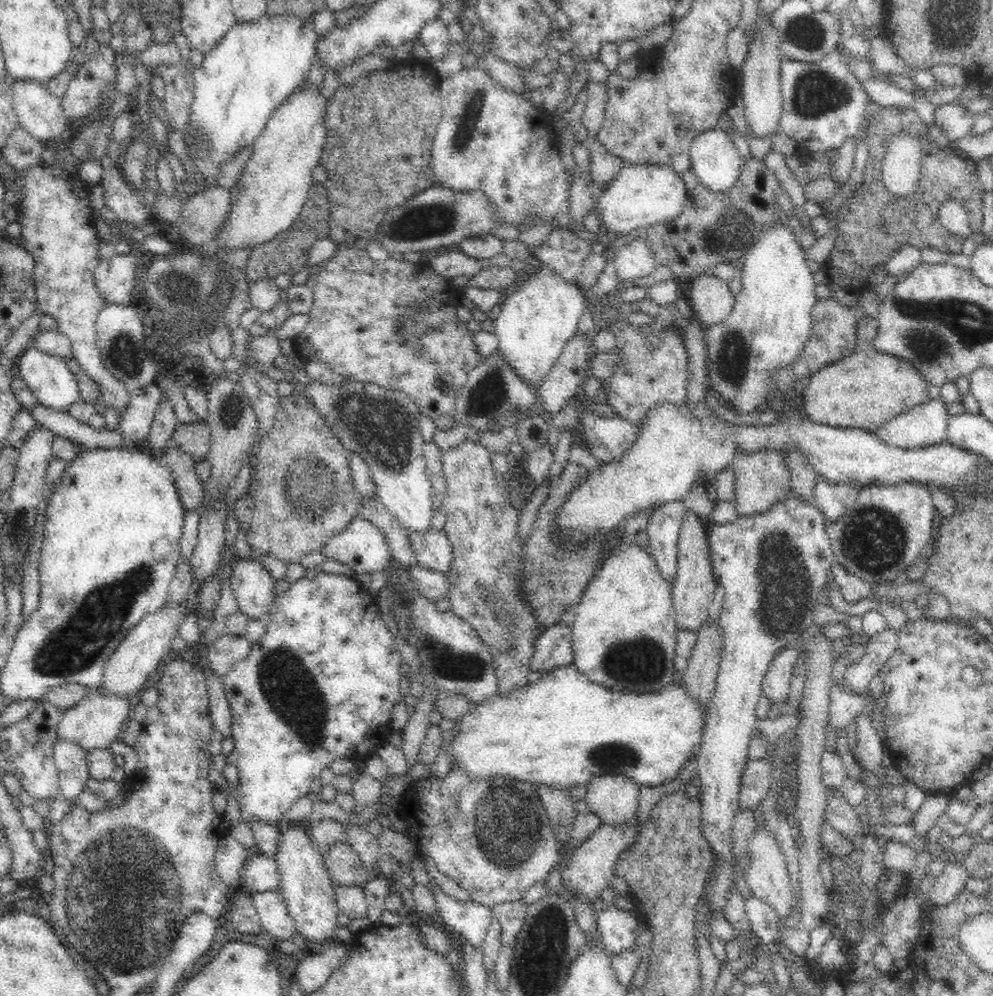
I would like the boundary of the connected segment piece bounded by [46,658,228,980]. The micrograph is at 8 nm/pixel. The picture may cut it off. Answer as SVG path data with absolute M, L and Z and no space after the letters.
M176 658L163 666L162 676L155 684L158 693L157 707L160 710L160 718L150 727L144 728L144 732L134 743L133 748L138 753L137 768L131 780L131 796L118 809L103 809L95 814L89 814L84 809L75 808L62 821L48 827L49 847L47 856L52 858L55 872L53 880L55 890L50 900L52 910L52 922L56 922L56 934L62 939L64 946L72 946L78 954L82 954L94 968L102 970L115 970L114 972L100 972L106 980L108 976L118 974L132 974L132 971L144 968L162 970L162 962L166 962L166 952L174 947L175 939L178 938L179 930L182 930L183 922L194 912L207 914L219 923L222 914L228 910L228 889L224 887L215 869L215 855L222 836L227 832L224 826L224 814L218 814L214 809L214 798L212 792L214 786L208 779L210 776L210 764L213 762L213 754L210 753L210 738L216 727L212 721L210 712L210 692L208 691L208 680L204 670L194 662Z

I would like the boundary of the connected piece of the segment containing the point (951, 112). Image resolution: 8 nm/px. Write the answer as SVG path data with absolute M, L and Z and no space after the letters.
M958 104L936 107L935 124L941 128L948 142L973 135L976 126L976 113Z

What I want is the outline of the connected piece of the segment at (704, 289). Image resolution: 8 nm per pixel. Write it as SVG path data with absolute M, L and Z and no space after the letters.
M711 273L700 275L685 290L693 318L704 329L722 325L730 316L735 298L722 279Z

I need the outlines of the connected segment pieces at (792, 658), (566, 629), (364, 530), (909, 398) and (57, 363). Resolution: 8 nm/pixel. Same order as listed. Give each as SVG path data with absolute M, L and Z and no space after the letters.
M794 645L786 646L774 655L773 661L763 676L762 684L762 692L770 703L786 702L798 655L799 648Z
M561 621L546 627L538 636L530 670L545 672L572 665L574 656L572 639L569 622Z
M364 517L354 518L344 532L324 546L322 553L348 564L359 575L384 572L394 560L384 533Z
M866 314L857 327L859 342L854 354L824 367L806 384L800 410L815 423L874 433L881 424L930 402L930 384L910 362L882 354L876 349L878 318Z
M37 349L24 352L20 355L22 360L18 362L18 377L33 391L39 405L54 410L55 412L66 412L81 399L80 386L77 376L74 375L63 359L44 354Z

